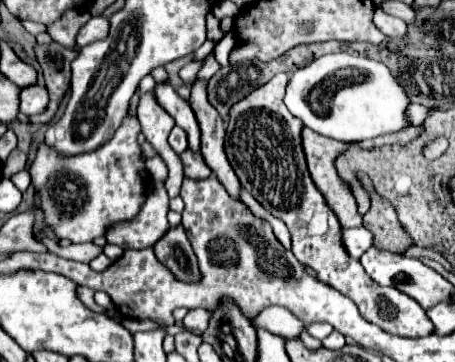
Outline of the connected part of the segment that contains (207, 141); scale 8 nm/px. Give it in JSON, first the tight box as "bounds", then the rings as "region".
{"bounds":[190,73,432,337],"region":[[[278,73],[266,85],[246,95],[240,103],[234,103],[226,127],[226,143],[224,123],[206,97],[206,81],[194,83],[190,93],[190,107],[200,125],[200,153],[206,159],[206,165],[222,181],[232,197],[238,197],[242,185],[264,209],[282,219],[292,235],[292,253],[296,259],[302,265],[314,269],[320,281],[350,297],[358,305],[364,319],[400,337],[424,337],[432,333],[432,321],[412,297],[400,293],[398,289],[376,285],[366,275],[360,261],[348,255],[342,243],[342,225],[308,173],[302,147],[304,125],[284,105],[288,81],[288,73]]]}

